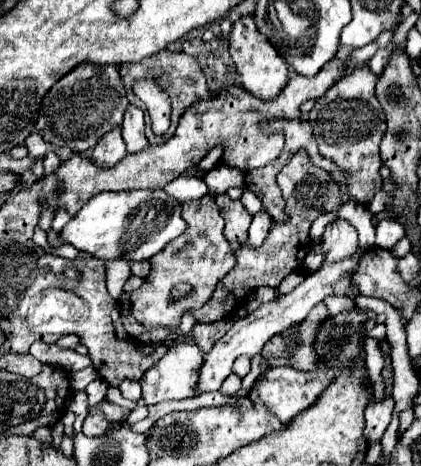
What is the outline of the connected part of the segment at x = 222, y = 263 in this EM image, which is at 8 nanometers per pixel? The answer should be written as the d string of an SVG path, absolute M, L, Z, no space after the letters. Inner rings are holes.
M205 194L199 200L183 202L183 218L189 224L185 234L169 242L169 246L165 246L161 254L149 258L151 264L149 276L145 278L141 288L131 292L133 300L131 314L137 318L137 322L145 324L145 328L149 330L153 326L177 328L181 322L181 314L187 308L199 308L201 304L205 304L205 300L211 298L217 280L221 280L235 266L235 256L227 238L223 236L223 218L221 212L217 210L217 204L213 202L213 196ZM179 282L189 282L193 286L193 292L175 300L171 296L171 290Z

